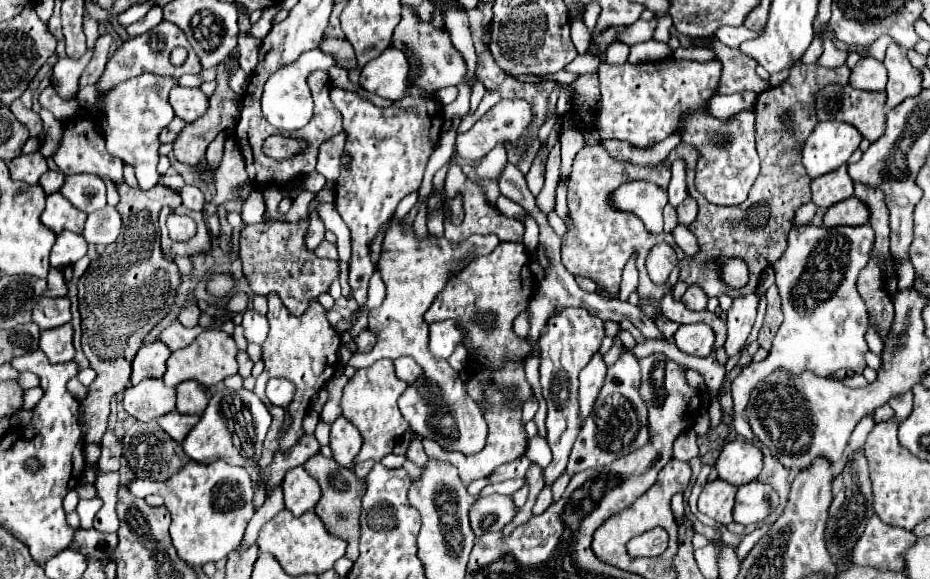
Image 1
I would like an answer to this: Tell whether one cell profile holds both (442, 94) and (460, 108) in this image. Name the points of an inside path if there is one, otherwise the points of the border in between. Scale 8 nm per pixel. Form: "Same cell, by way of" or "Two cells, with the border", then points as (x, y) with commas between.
Two cells, with the border (444, 107), (451, 105), (459, 96), (459, 89), (456, 86)

